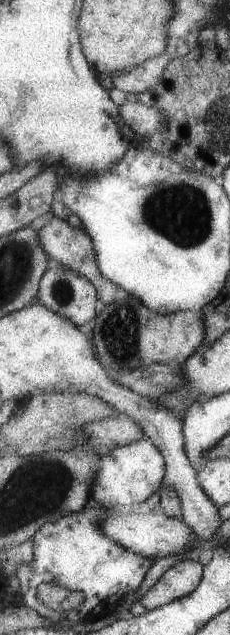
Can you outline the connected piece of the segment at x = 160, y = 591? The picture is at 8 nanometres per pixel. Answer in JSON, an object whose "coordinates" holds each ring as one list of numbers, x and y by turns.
{"coordinates":[[183,560,183,562,178,562,146,592,140,602,142,602,149,611,167,606,170,602,194,593,204,581,205,573,206,566,203,566,199,561]]}

